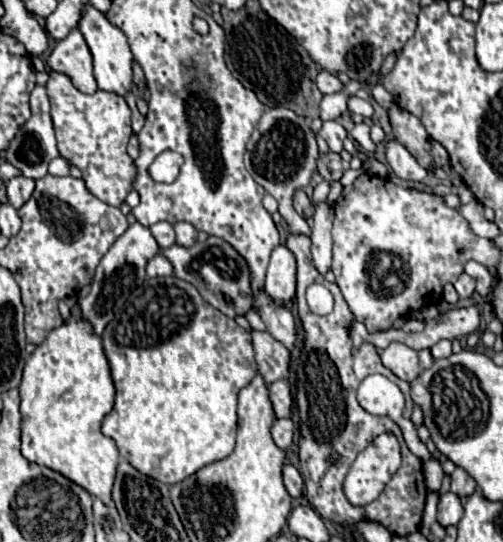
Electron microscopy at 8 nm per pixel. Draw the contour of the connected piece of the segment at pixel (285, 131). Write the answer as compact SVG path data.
M286 107L268 109L260 117L260 121L246 145L244 165L246 165L248 173L254 177L254 181L258 185L262 185L278 201L278 211L284 217L284 221L288 223L292 235L306 235L306 237L312 235L312 229L306 223L306 219L294 211L292 195L296 189L308 185L308 181L316 169L316 159L318 159L316 135L306 125L304 117L296 115L292 109L286 109Z

